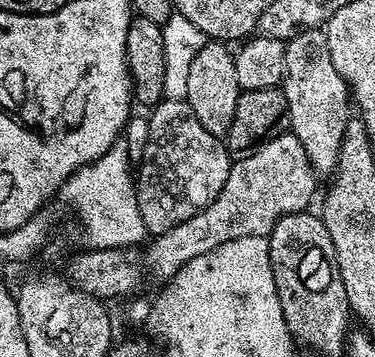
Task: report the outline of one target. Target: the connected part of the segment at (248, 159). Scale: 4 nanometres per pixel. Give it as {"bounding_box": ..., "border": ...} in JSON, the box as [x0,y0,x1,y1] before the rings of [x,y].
{"bounding_box":[143,133,319,281],"border":[[[292,133],[276,135],[268,143],[261,144],[260,147],[253,148],[252,151],[242,154],[241,159],[232,164],[227,173],[227,181],[215,201],[207,205],[195,217],[187,217],[183,225],[175,225],[175,229],[169,229],[167,233],[156,236],[152,240],[149,252],[144,252],[143,259],[147,264],[147,271],[160,281],[168,281],[173,278],[173,274],[183,265],[187,265],[195,257],[203,253],[211,253],[211,249],[219,249],[219,245],[227,245],[227,241],[239,241],[239,237],[259,237],[268,236],[271,228],[274,227],[285,215],[290,215],[296,211],[306,210],[313,199],[313,194],[317,191],[319,176],[314,171],[303,145]]]}

